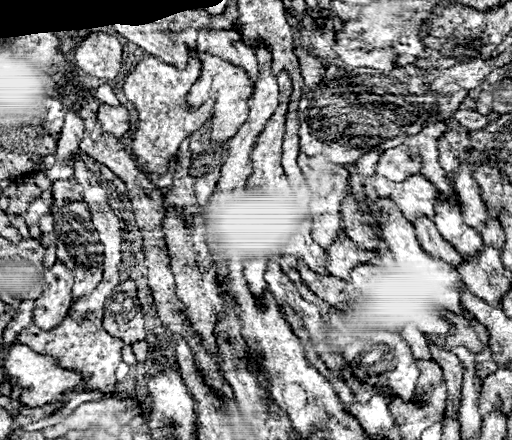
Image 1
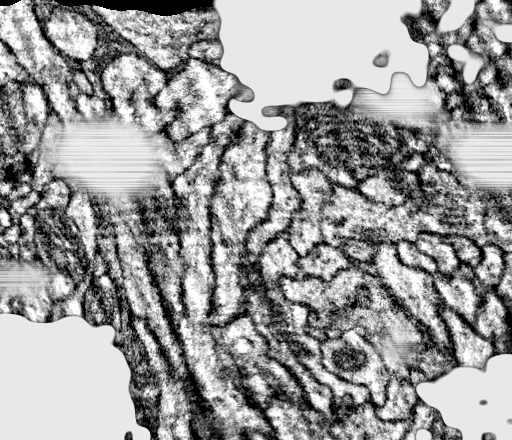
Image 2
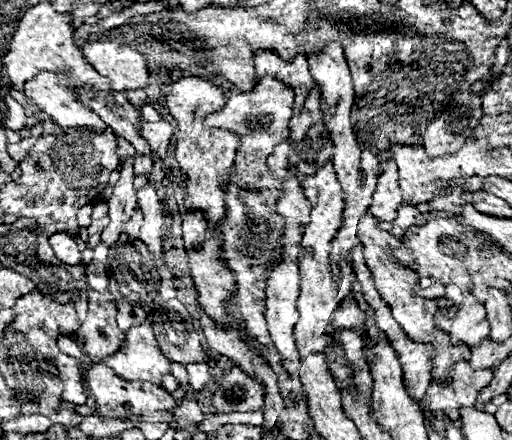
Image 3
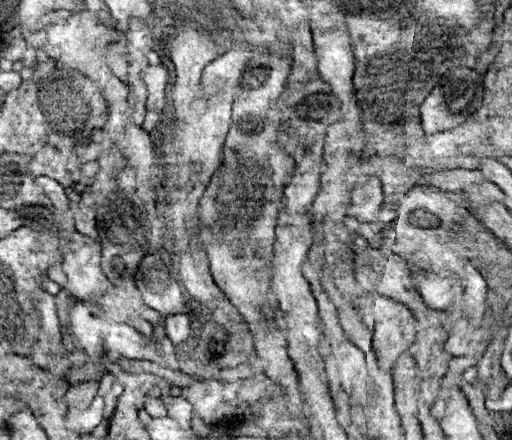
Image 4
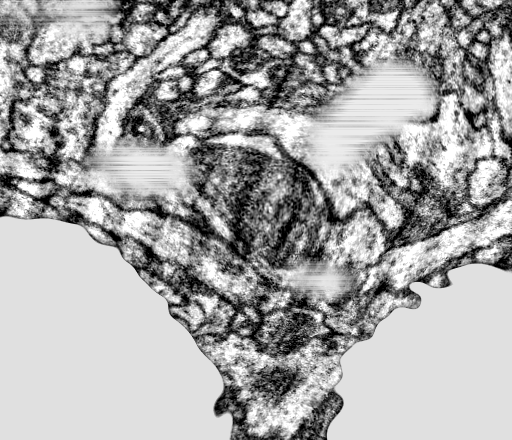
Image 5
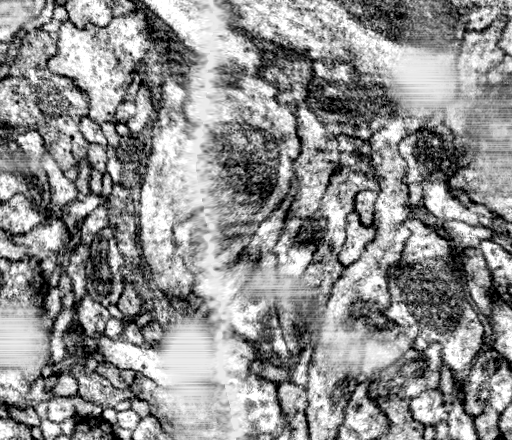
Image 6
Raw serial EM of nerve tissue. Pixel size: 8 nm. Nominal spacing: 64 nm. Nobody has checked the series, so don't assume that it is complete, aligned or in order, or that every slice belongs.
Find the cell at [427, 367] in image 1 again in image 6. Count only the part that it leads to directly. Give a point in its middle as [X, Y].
[427, 405]

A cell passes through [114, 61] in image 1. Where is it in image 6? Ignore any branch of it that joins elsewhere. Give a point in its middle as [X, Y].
[92, 8]

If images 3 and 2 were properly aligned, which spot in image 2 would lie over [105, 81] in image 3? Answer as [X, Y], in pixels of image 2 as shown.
[53, 44]

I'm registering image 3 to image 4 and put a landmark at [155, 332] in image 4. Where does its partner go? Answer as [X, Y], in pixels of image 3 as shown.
[176, 383]

